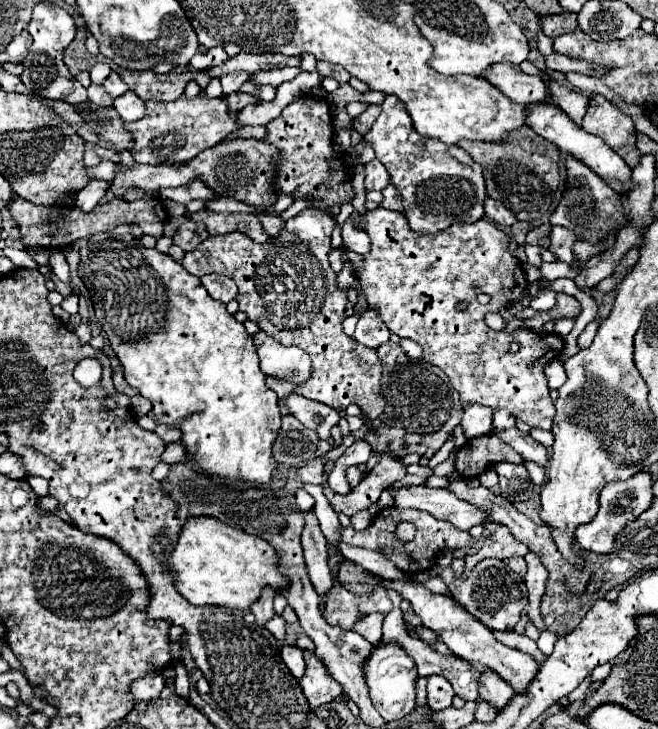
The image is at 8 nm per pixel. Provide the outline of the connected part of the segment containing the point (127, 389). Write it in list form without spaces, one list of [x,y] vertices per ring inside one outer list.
[[[116,357],[112,359],[112,381],[114,381],[116,391],[120,391],[120,393],[124,393],[124,395],[128,395],[128,397],[138,395],[138,391],[134,391],[134,387],[130,387],[130,385],[126,383],[124,373],[122,373],[122,365],[120,365],[120,361],[118,361]]]

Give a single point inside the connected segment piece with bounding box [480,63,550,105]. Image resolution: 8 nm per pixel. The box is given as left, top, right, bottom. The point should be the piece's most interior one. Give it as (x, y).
(522, 88)

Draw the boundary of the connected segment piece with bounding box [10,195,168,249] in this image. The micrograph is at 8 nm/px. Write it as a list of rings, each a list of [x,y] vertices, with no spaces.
[[[14,195],[10,203],[10,215],[14,223],[20,229],[20,239],[26,249],[30,247],[44,247],[44,249],[58,249],[58,247],[68,247],[76,239],[86,239],[90,235],[96,235],[100,231],[110,231],[118,225],[130,225],[136,223],[144,229],[144,233],[152,237],[162,237],[164,235],[164,221],[166,211],[164,205],[158,197],[144,197],[140,201],[112,201],[106,205],[96,207],[90,213],[80,211],[78,207],[64,207],[64,205],[52,205],[52,207],[42,207],[42,205],[32,205],[30,201]]]

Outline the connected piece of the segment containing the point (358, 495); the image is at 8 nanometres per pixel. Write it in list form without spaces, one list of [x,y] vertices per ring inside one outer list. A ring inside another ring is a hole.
[[[382,455],[376,463],[376,467],[370,471],[366,479],[360,481],[360,485],[350,495],[338,495],[330,487],[324,487],[324,495],[328,497],[332,509],[336,513],[356,515],[362,509],[368,509],[372,503],[380,499],[380,493],[390,487],[390,483],[400,481],[406,475],[406,465],[390,455]]]

